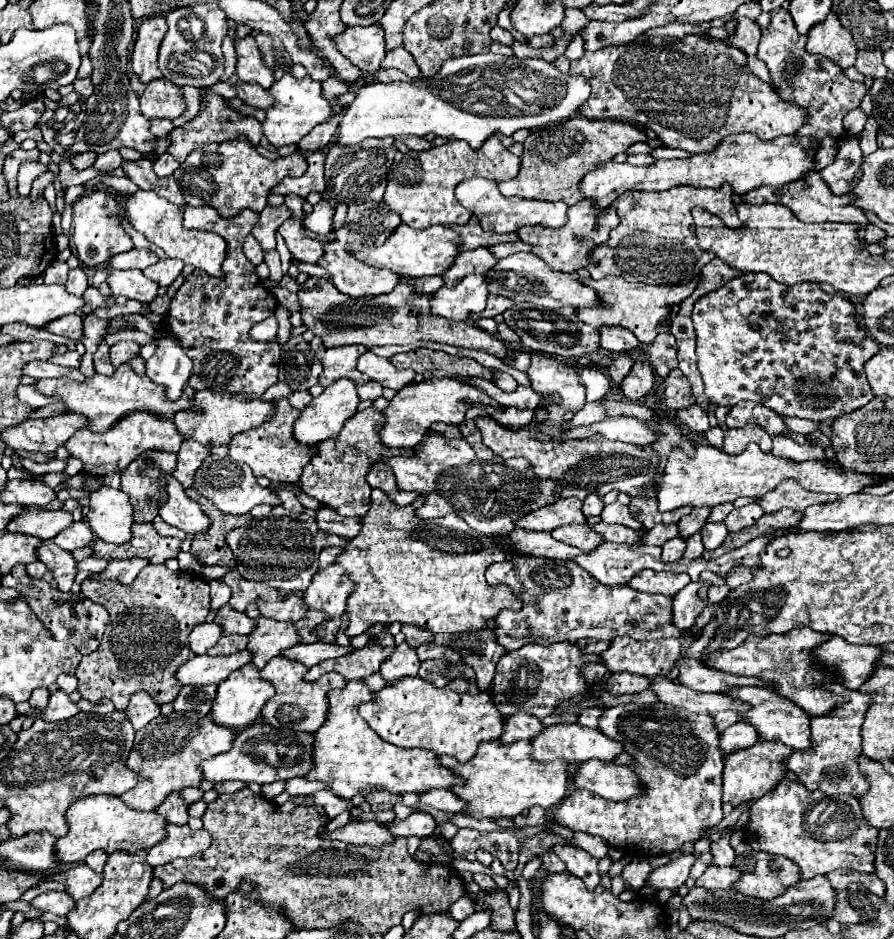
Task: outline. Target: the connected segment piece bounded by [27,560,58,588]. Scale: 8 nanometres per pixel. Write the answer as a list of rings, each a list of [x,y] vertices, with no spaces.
[[[39,560],[27,566],[27,574],[33,576],[33,578],[37,578],[37,580],[45,580],[45,582],[49,582],[53,588],[57,588],[58,586],[55,578],[53,578],[53,574],[51,574],[51,572],[47,570],[47,566],[45,566],[43,562],[39,562]]]

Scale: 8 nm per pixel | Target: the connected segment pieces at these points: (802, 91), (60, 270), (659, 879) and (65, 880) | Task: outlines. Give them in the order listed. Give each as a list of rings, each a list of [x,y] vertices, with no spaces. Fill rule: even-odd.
[[[779,10],[771,16],[771,24],[761,36],[757,58],[767,64],[777,94],[787,102],[801,106],[807,112],[807,120],[797,130],[795,136],[809,136],[819,144],[825,136],[841,140],[847,134],[843,128],[843,118],[849,110],[859,108],[867,90],[863,84],[851,82],[843,74],[843,70],[837,64],[833,64],[829,58],[805,52],[805,36],[801,36],[795,30],[789,12]]]
[[[53,262],[45,272],[43,272],[43,280],[45,284],[65,284],[67,280],[67,264],[65,262]]]
[[[685,854],[679,860],[671,860],[671,862],[663,864],[663,866],[657,866],[647,876],[647,884],[653,886],[655,890],[663,890],[663,888],[675,890],[681,884],[685,884],[693,864],[695,864],[695,858],[691,854]]]
[[[77,864],[77,866],[71,866],[71,870],[47,874],[41,882],[49,882],[49,880],[61,882],[65,886],[65,892],[69,896],[73,896],[73,900],[81,900],[81,898],[89,896],[101,884],[103,876],[93,872],[87,864]]]

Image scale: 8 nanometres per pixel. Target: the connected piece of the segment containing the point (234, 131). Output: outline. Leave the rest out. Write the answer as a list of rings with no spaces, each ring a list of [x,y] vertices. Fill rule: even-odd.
[[[201,88],[201,92],[203,92],[203,96],[201,96],[201,110],[199,110],[199,114],[193,120],[189,120],[183,126],[179,126],[173,132],[169,132],[169,136],[167,136],[169,142],[171,142],[169,148],[167,148],[167,152],[171,156],[175,156],[177,162],[183,162],[189,152],[201,148],[205,144],[233,140],[239,134],[249,136],[249,142],[253,146],[259,144],[259,140],[261,140],[261,122],[259,120],[255,120],[253,116],[243,116],[241,118],[239,110],[235,110],[233,106],[229,106],[227,100],[223,96],[219,96],[219,94],[215,94],[211,88]]]

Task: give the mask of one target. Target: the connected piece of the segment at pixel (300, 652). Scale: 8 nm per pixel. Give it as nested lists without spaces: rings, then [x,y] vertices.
[[[313,642],[313,644],[295,644],[295,648],[289,648],[289,652],[281,652],[281,656],[289,660],[297,660],[305,664],[307,668],[329,660],[329,658],[339,658],[343,654],[349,654],[351,648],[343,648],[337,644],[325,644],[325,642]]]

